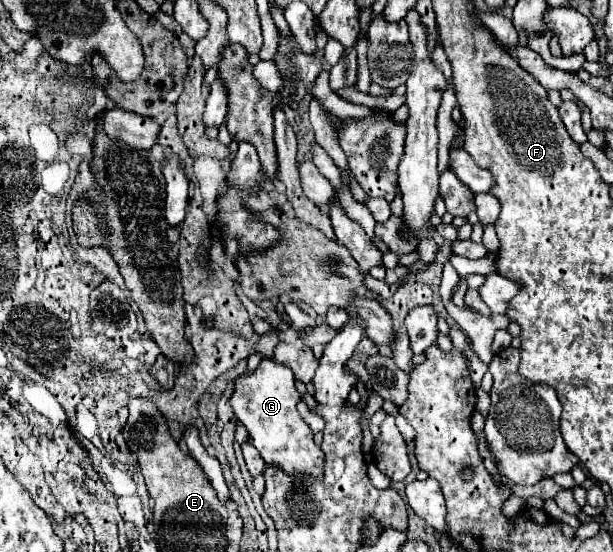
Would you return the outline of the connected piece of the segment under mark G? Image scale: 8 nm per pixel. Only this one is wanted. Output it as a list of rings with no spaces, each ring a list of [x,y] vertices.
[[[263,358],[253,372],[245,372],[233,380],[233,394],[229,402],[237,420],[247,428],[253,446],[259,450],[261,458],[267,464],[279,466],[285,474],[293,478],[307,476],[321,482],[325,458],[321,448],[313,440],[311,428],[297,412],[301,396],[295,390],[293,372],[287,366]]]

